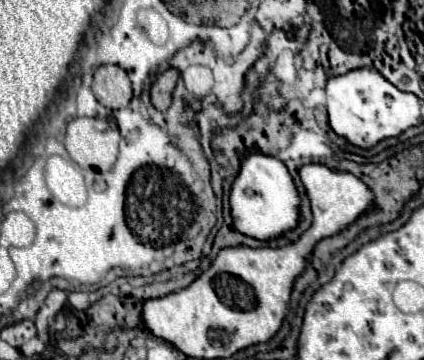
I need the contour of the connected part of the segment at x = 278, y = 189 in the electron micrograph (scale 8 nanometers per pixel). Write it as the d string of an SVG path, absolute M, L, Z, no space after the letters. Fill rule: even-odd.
M251 151L251 155L241 161L241 171L231 185L231 215L233 225L239 233L259 241L281 237L299 225L299 205L301 199L293 183L293 177L279 159Z

